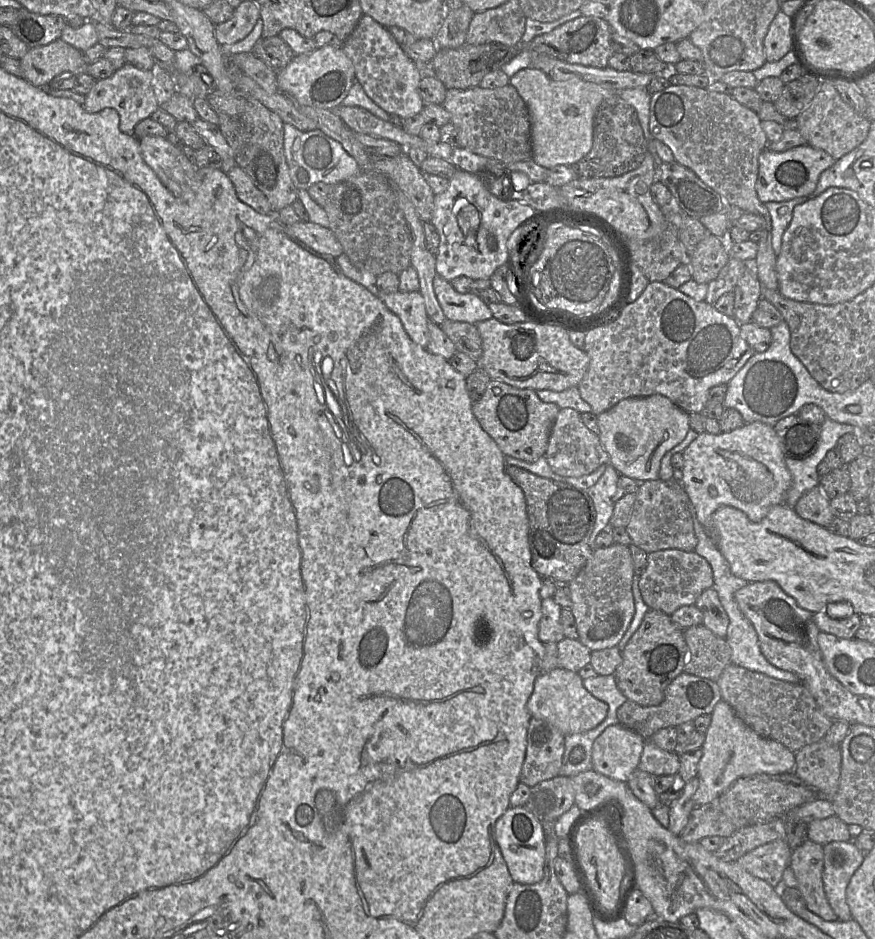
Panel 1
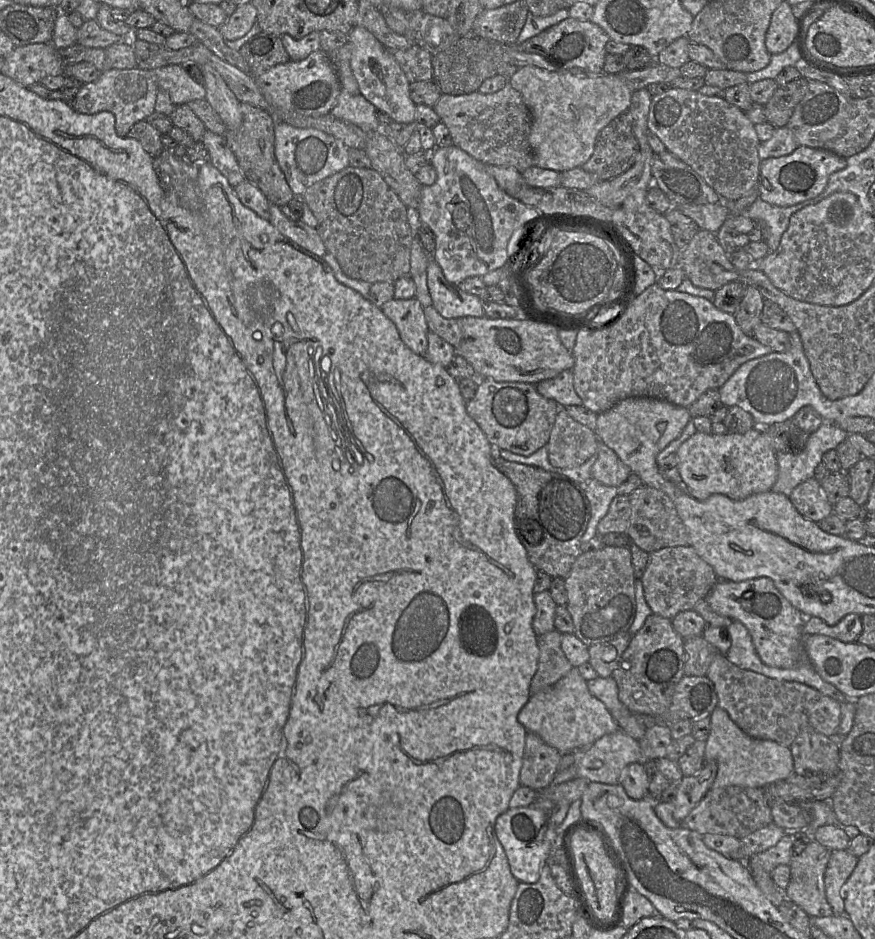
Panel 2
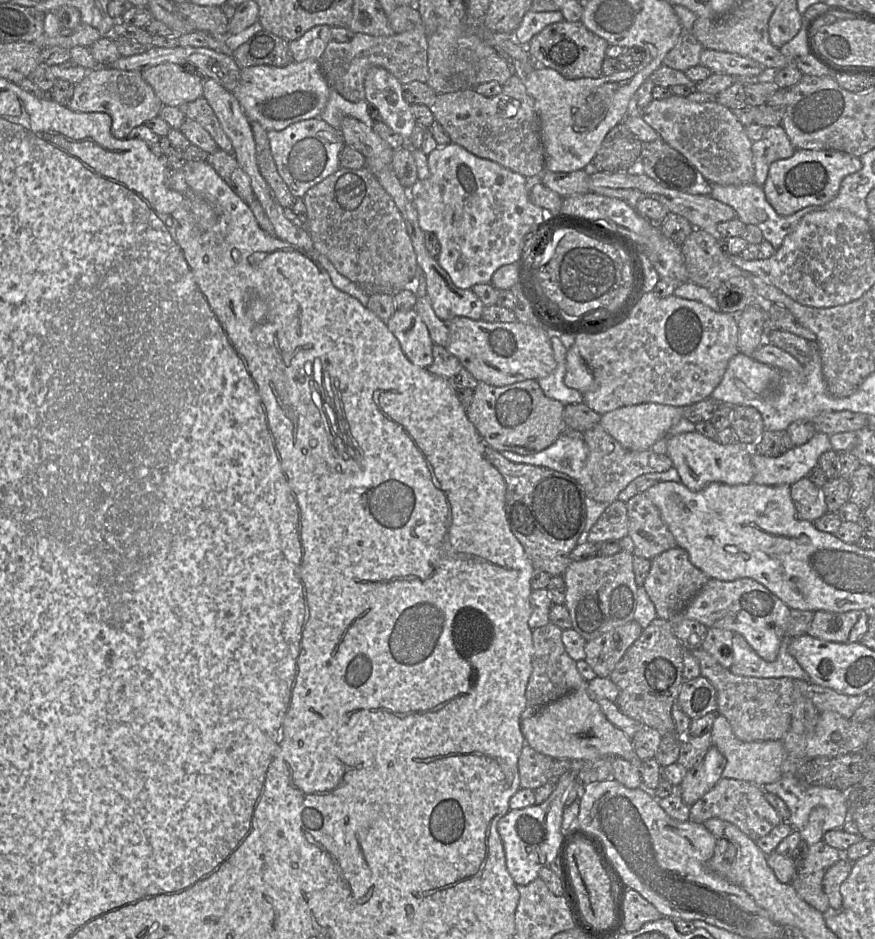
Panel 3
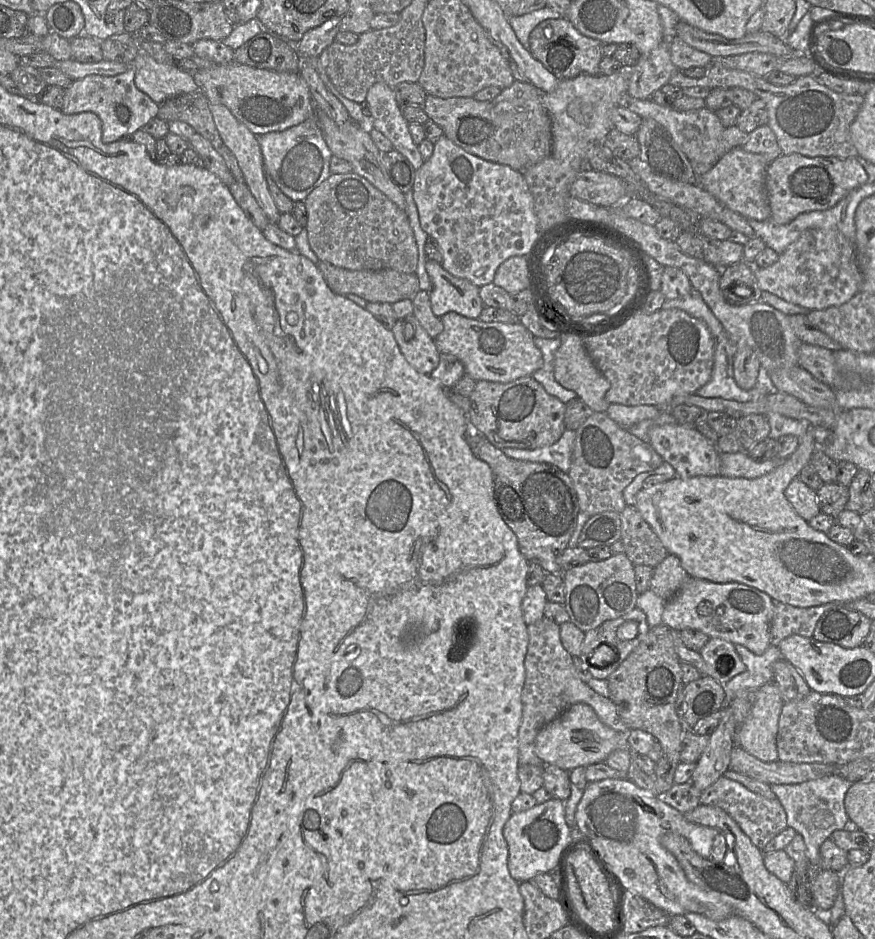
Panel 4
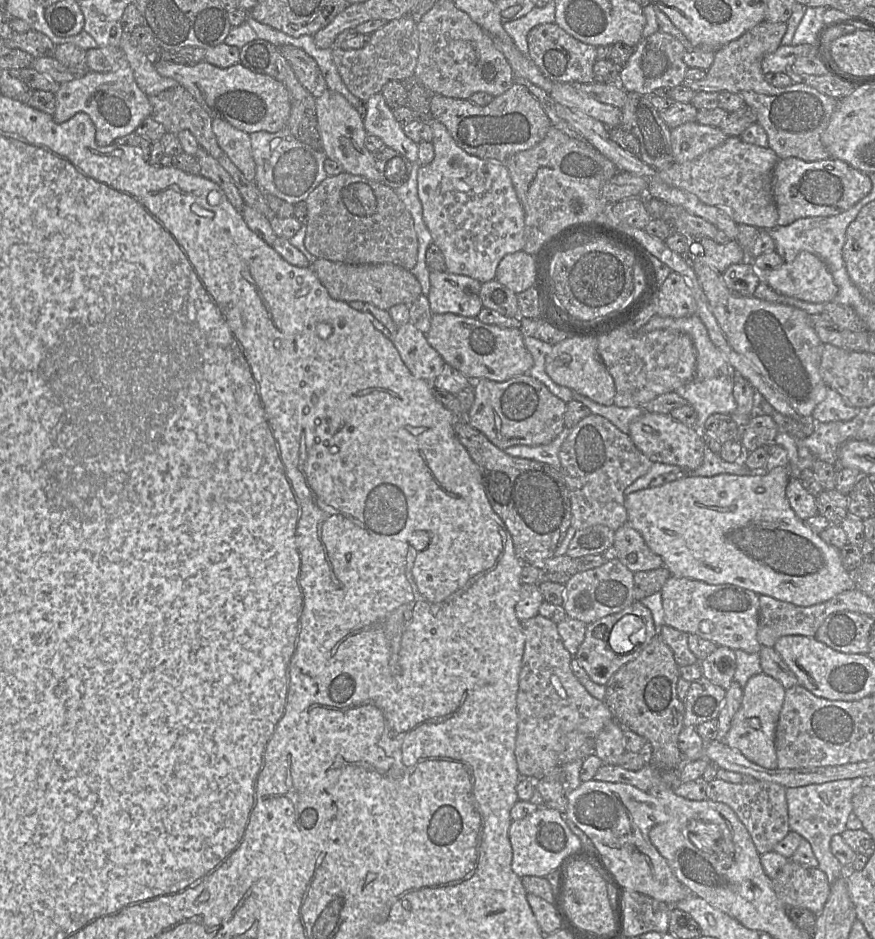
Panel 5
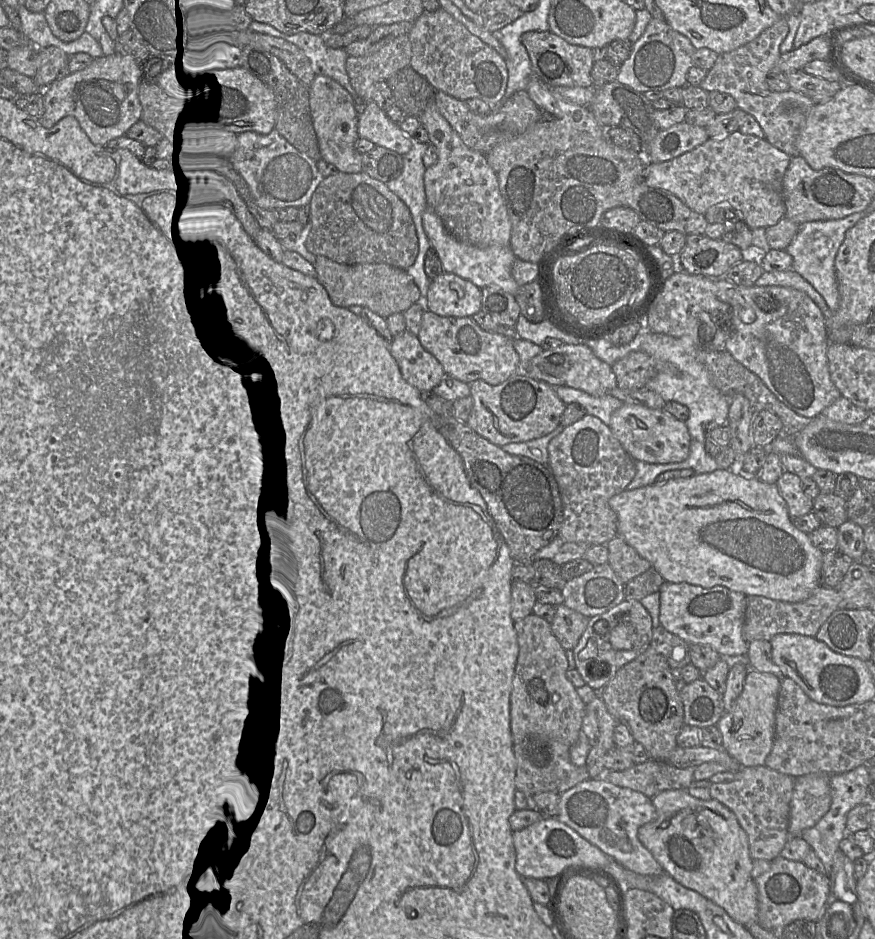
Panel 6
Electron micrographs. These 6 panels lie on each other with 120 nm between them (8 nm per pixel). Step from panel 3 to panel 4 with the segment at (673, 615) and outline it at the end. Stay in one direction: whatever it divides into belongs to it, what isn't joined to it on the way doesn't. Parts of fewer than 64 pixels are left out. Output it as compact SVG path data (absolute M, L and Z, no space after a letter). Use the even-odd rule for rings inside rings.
M669 554L653 568L649 589L667 601L678 592L688 578L692 577L683 569L680 559L676 555Z

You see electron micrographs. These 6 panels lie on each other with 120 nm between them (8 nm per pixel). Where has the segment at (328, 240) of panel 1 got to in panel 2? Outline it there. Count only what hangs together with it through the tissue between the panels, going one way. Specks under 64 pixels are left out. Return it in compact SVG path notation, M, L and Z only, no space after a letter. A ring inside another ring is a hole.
M270 203L269 222L286 238L310 252L323 257L326 247L315 228L306 225L304 222L293 222L283 215L280 207Z

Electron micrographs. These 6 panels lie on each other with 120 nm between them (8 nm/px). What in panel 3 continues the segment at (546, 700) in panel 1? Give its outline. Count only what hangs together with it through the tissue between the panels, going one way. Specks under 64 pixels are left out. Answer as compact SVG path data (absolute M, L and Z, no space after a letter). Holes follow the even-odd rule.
M588 689L571 691L547 704L533 716L522 719L520 729L525 744L554 760L587 762L601 757L622 757L640 770L642 761L631 738L607 719L600 705L590 697Z

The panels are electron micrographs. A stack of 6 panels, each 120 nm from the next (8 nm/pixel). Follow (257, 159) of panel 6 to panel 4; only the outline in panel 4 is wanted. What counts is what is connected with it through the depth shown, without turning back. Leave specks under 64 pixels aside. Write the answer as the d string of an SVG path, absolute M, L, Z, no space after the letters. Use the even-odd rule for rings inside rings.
M317 116L284 131L260 135L258 142L266 173L293 202L304 202L316 187L332 175L330 159L333 154L323 138Z

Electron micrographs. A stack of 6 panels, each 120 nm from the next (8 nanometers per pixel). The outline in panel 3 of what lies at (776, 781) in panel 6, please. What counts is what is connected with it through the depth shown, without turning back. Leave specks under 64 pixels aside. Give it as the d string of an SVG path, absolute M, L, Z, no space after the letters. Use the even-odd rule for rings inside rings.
M721 778L702 798L690 807L689 820L703 824L711 818L718 818L736 826L753 841L766 836L782 822L781 817L768 803L763 787L744 780Z

